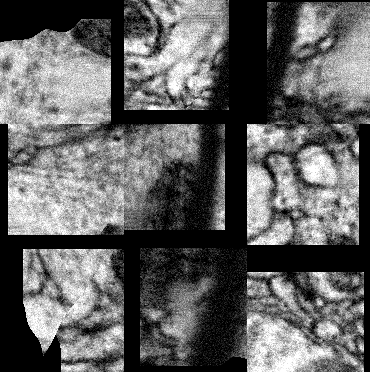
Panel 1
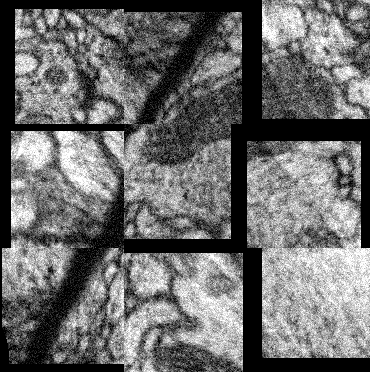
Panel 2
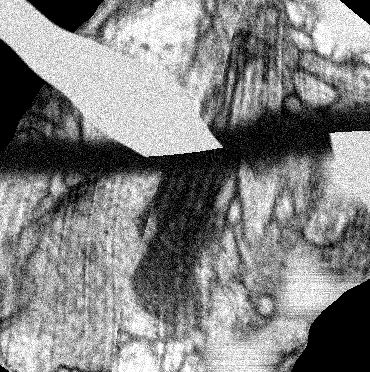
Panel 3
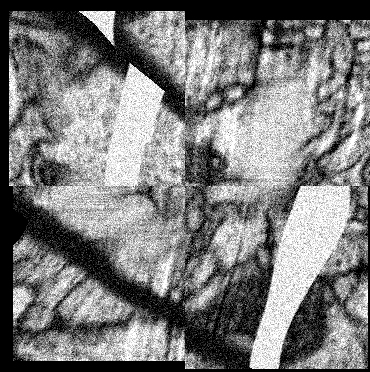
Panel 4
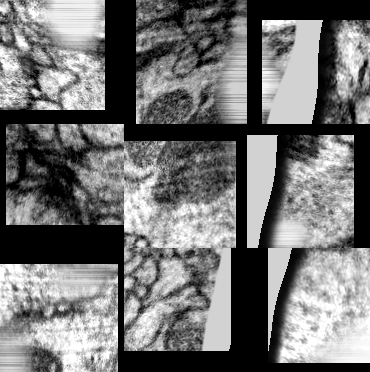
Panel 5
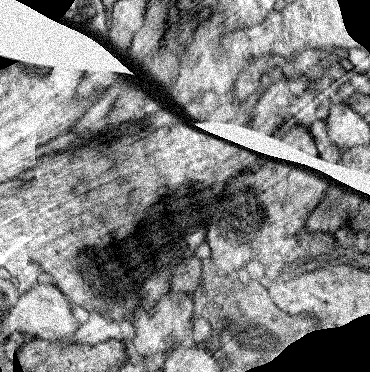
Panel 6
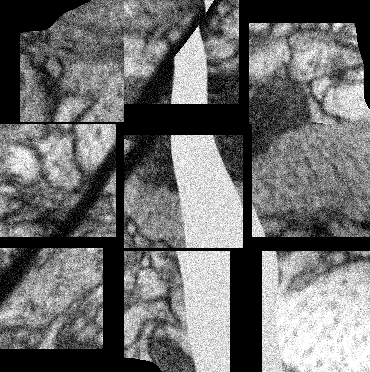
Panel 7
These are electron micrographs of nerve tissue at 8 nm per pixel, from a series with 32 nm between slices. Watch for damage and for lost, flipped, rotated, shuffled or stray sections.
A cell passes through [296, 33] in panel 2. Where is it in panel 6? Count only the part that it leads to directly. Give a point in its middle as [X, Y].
[168, 322]

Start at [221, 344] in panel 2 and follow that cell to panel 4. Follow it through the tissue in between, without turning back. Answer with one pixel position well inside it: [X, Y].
[152, 145]

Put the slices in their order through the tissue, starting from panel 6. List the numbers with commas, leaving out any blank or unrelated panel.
6, 3, 1, 4, 5, 7, 2

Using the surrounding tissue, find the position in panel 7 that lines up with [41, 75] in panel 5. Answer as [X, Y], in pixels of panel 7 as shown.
[62, 106]

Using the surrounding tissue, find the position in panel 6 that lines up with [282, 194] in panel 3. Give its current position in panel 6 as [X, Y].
[254, 261]

